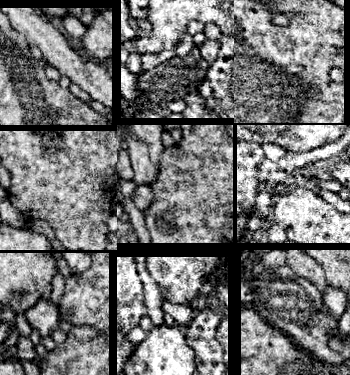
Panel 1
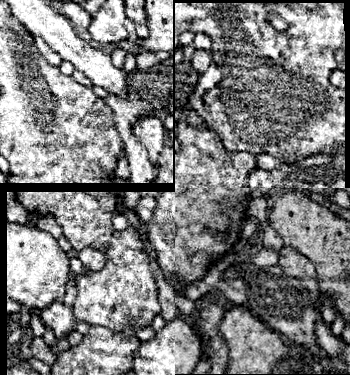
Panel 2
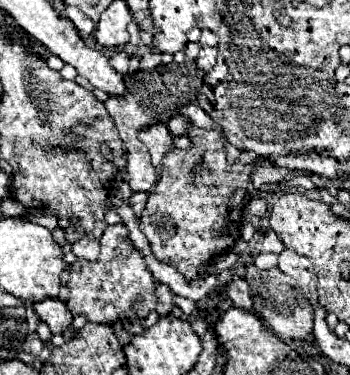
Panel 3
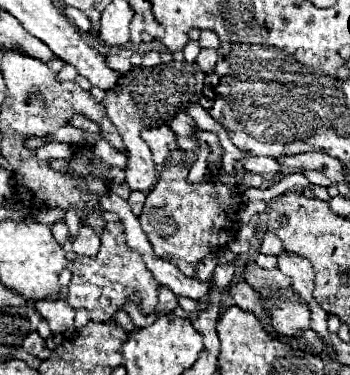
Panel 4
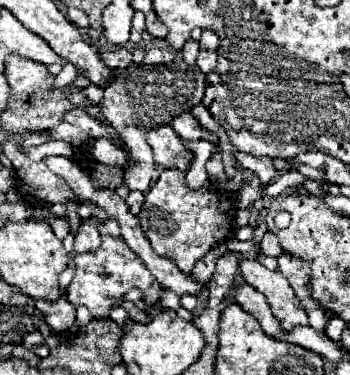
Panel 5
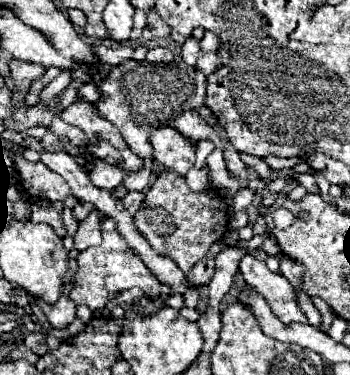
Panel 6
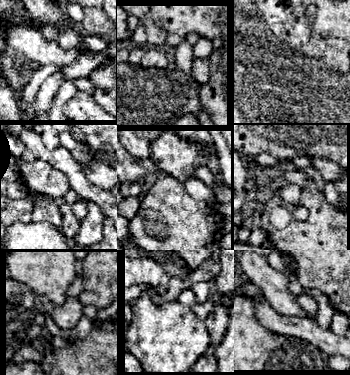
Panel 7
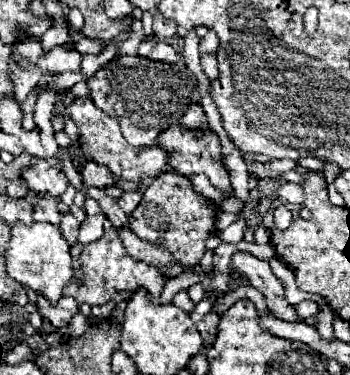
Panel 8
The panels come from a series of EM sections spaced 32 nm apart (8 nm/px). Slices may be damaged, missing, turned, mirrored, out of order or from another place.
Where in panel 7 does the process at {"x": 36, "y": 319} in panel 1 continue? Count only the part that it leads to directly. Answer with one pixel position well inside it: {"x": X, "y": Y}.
{"x": 68, "y": 316}

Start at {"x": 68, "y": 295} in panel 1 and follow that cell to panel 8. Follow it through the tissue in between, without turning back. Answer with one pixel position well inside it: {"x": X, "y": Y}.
{"x": 107, "y": 269}

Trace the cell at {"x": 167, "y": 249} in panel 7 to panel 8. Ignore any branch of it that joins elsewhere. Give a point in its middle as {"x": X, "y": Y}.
{"x": 172, "y": 213}

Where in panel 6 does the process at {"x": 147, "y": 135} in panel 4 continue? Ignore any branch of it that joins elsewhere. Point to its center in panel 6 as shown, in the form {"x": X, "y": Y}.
{"x": 169, "y": 149}

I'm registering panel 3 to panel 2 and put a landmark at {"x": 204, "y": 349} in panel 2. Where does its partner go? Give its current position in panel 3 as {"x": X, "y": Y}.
{"x": 205, "y": 350}

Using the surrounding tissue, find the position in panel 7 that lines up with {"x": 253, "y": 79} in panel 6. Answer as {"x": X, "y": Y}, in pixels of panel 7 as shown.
{"x": 253, "y": 77}

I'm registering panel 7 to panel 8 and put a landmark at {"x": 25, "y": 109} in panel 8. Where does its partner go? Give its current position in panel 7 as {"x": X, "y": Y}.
{"x": 24, "y": 104}

